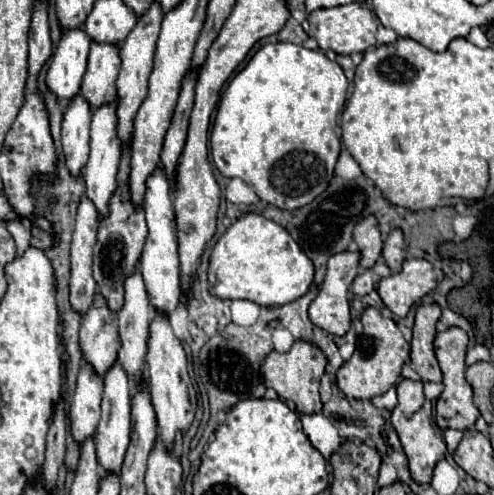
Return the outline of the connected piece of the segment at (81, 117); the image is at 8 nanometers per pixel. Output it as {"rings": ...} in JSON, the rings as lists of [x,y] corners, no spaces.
{"rings":[[[78,94],[64,112],[62,120],[62,150],[66,158],[66,168],[72,176],[80,176],[88,160],[88,140],[90,140],[90,120],[92,110]]]}

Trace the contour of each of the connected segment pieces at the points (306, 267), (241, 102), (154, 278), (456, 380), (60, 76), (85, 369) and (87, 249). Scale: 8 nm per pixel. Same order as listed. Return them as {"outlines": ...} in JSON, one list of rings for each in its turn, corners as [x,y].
{"outlines":[[[[240,216],[214,244],[208,282],[212,294],[222,300],[254,300],[260,306],[282,306],[310,290],[314,280],[314,264],[292,240],[292,236],[276,222],[260,216]]],[[[288,42],[264,44],[252,56],[246,68],[230,80],[228,88],[222,94],[210,134],[212,160],[216,168],[222,176],[238,176],[242,180],[248,180],[260,200],[282,210],[296,210],[310,204],[326,190],[328,178],[334,174],[334,164],[340,154],[340,140],[334,134],[334,126],[338,110],[340,106],[344,106],[346,92],[348,80],[344,72],[336,62],[328,60],[324,52],[308,50],[304,46]]],[[[158,168],[146,182],[146,198],[144,198],[144,212],[146,212],[146,222],[148,222],[148,238],[146,246],[140,258],[140,274],[146,284],[148,300],[150,306],[164,316],[170,316],[182,298],[182,288],[180,288],[180,262],[178,262],[178,244],[176,244],[176,232],[174,232],[174,206],[170,198],[170,186],[168,180]]],[[[448,328],[440,334],[436,334],[434,340],[434,350],[436,350],[436,358],[440,362],[442,371],[442,383],[444,390],[438,398],[438,404],[435,407],[435,423],[446,430],[446,428],[456,428],[456,430],[468,430],[474,426],[474,422],[478,420],[478,408],[472,402],[472,388],[464,378],[466,372],[465,356],[468,346],[468,336],[462,328]]],[[[82,28],[66,30],[52,54],[46,86],[58,100],[72,100],[80,92],[82,76],[86,72],[90,52],[90,38]]],[[[84,364],[78,374],[76,392],[70,404],[70,430],[72,438],[82,444],[88,438],[94,438],[98,420],[100,420],[100,400],[102,400],[104,382],[94,370]]],[[[82,198],[76,216],[76,228],[72,234],[70,248],[70,306],[74,312],[84,316],[96,294],[96,284],[92,278],[92,248],[98,230],[98,212],[88,198]]]]}

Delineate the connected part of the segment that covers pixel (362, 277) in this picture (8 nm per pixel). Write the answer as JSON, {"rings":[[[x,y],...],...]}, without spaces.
{"rings":[[[380,258],[374,268],[368,270],[362,270],[356,278],[354,278],[354,284],[352,284],[352,292],[358,294],[358,296],[364,296],[364,294],[370,294],[372,290],[376,288],[377,283],[382,278],[390,276],[390,268],[386,266],[386,262]]]}

